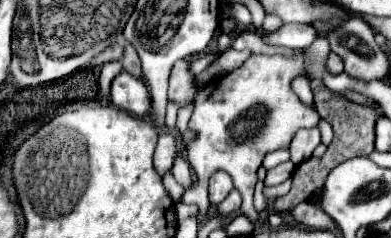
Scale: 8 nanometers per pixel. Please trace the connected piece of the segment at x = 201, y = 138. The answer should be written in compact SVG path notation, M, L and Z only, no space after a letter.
M299 50L295 58L283 58L283 56L259 56L251 54L237 70L213 80L213 84L195 84L195 74L189 70L189 62L177 62L171 70L169 76L169 100L177 104L193 104L193 116L189 120L189 132L193 138L187 140L187 160L193 166L195 174L199 176L199 182L191 188L185 190L181 196L181 204L197 204L199 214L207 214L207 180L215 170L226 171L232 178L234 187L243 194L243 214L252 222L258 220L259 214L253 208L253 190L257 184L257 168L261 166L265 154L279 150L279 148L289 148L291 138L297 134L301 128L313 128L319 122L319 114L305 106L297 94L291 90L291 80L293 76L299 76L305 72L305 62L303 62L303 52Z

